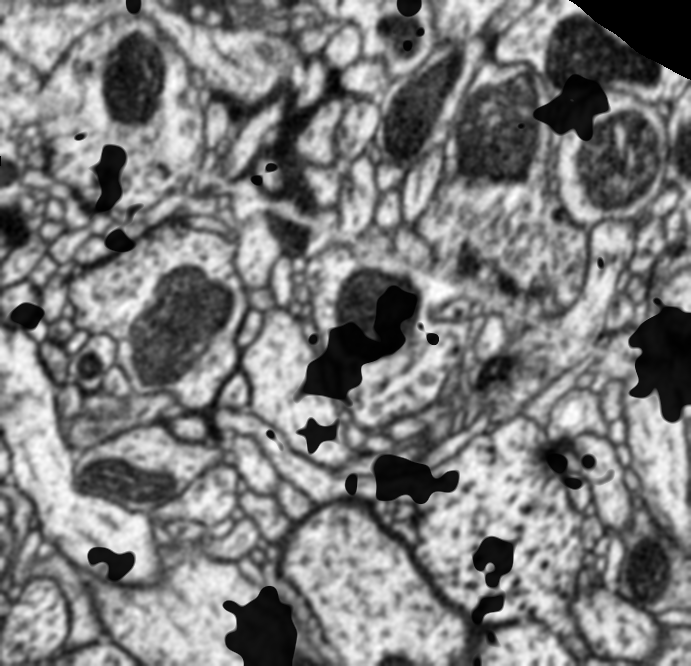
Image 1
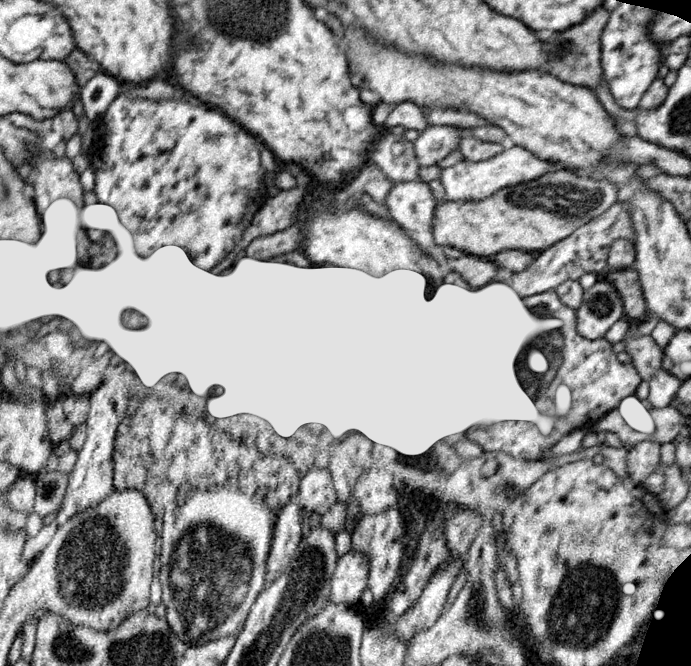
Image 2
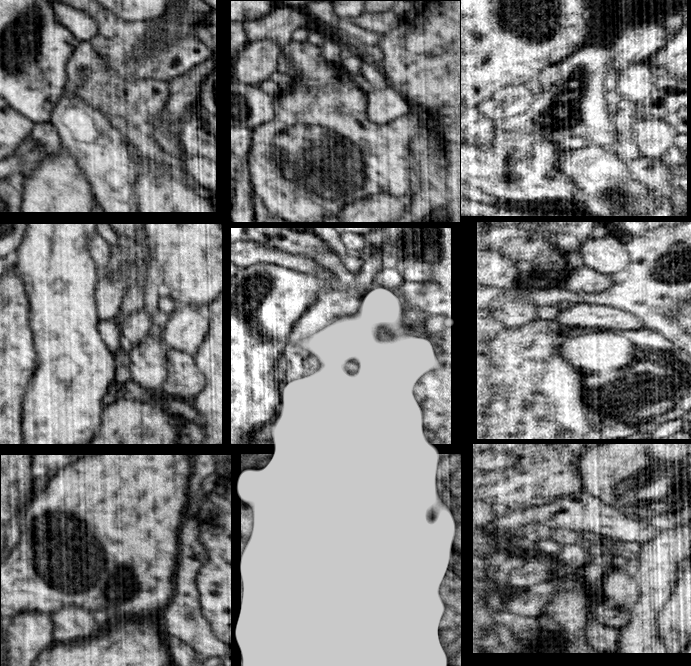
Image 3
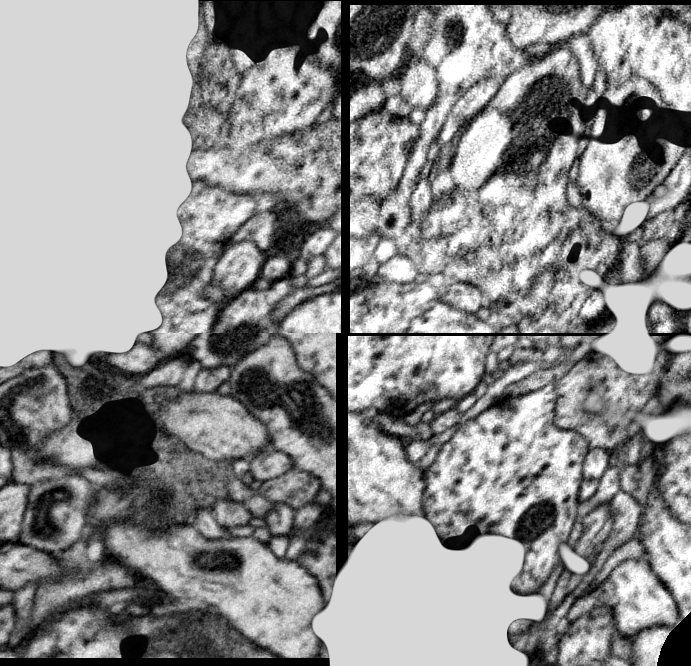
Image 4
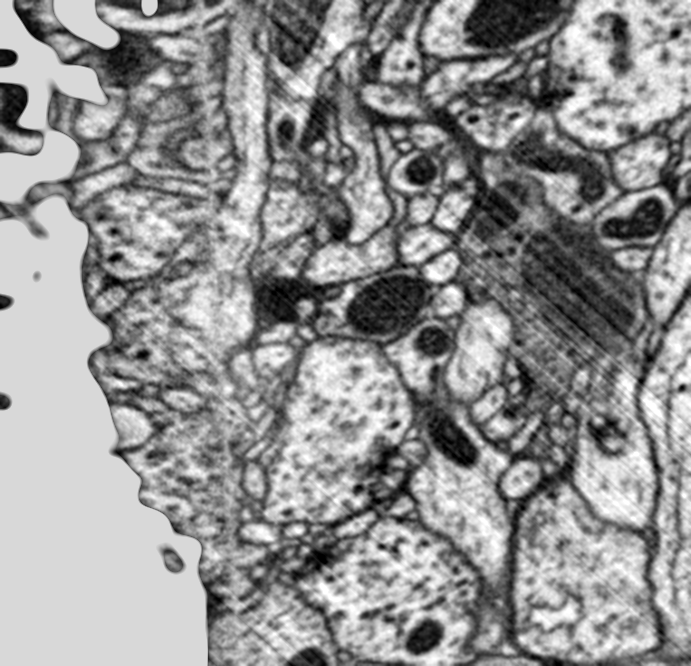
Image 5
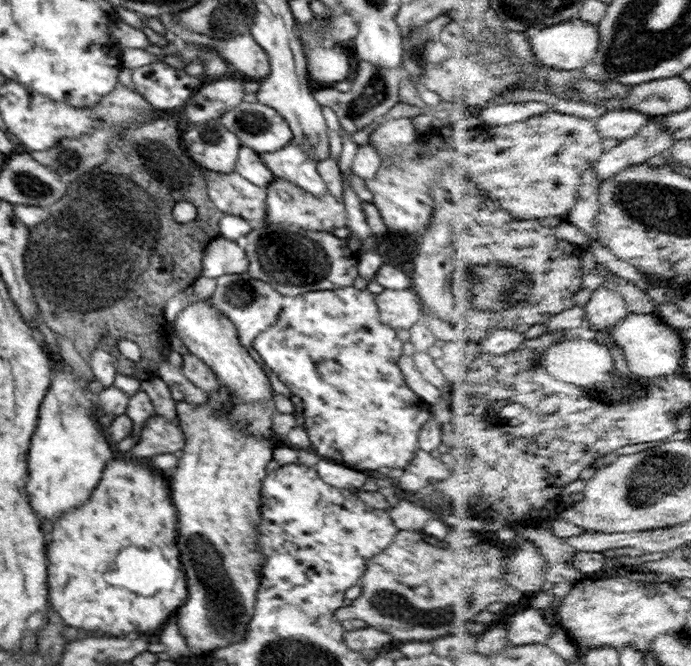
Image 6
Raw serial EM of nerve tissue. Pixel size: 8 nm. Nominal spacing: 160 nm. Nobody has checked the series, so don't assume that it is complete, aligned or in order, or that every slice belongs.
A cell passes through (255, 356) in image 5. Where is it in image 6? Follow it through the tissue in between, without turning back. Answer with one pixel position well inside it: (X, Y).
(398, 309)

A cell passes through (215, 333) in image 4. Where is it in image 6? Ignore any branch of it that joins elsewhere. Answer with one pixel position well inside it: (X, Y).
(295, 261)

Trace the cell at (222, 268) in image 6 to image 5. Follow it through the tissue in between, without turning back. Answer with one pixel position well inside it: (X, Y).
(450, 299)

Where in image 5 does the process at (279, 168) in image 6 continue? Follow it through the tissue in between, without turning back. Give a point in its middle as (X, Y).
(362, 192)

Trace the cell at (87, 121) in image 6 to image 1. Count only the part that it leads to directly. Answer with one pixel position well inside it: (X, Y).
(36, 627)

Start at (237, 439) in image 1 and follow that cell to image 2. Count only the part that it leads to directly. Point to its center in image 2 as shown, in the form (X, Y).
(411, 205)

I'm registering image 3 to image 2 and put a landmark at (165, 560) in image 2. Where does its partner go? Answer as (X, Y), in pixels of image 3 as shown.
(634, 427)

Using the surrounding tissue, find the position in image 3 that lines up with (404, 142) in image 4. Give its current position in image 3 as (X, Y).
(559, 281)

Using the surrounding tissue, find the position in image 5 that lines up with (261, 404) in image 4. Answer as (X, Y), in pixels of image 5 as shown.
(440, 355)

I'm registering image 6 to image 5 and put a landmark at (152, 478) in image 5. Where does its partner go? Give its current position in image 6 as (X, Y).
(534, 412)

